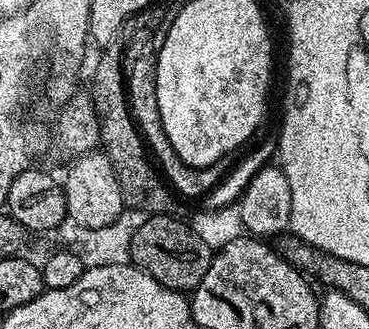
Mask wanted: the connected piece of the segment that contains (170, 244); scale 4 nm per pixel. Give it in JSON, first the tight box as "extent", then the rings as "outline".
{"extent":[130,215,215,291],"outline":[[[172,215],[147,216],[146,221],[140,223],[140,227],[132,235],[130,261],[148,275],[152,275],[152,279],[156,279],[156,283],[160,283],[166,289],[193,291],[200,283],[200,279],[204,279],[204,275],[208,275],[208,267],[212,263],[215,250],[210,249],[208,243],[204,243],[204,239],[200,239],[200,235],[196,235],[187,222],[185,225],[184,222],[178,220],[182,219],[177,219]]]}

